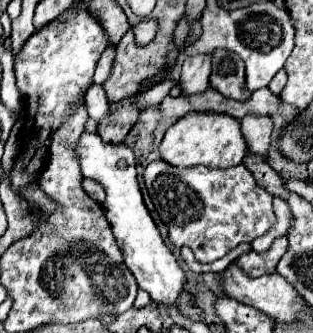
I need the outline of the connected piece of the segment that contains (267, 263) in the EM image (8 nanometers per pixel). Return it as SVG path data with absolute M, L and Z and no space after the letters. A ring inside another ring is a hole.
M280 236L274 240L274 244L270 246L270 250L258 254L258 252L246 252L242 254L242 258L236 260L236 264L248 274L248 276L262 276L262 274L268 274L268 272L274 272L278 260L282 258L282 254L286 252L288 248L288 238L286 236Z

